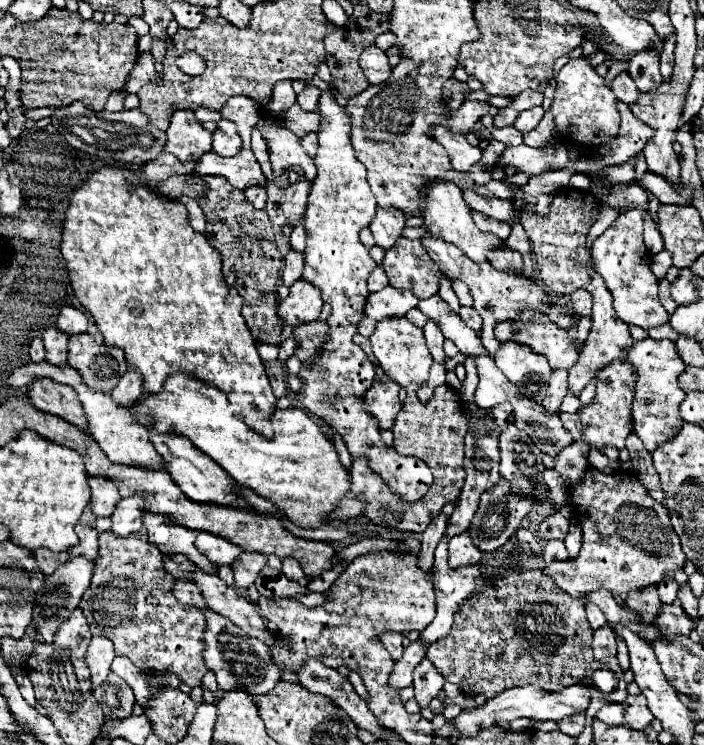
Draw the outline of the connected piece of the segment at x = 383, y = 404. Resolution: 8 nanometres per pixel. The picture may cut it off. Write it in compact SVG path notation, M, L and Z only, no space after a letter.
M376 364L376 378L372 386L364 392L360 398L364 410L368 410L380 424L380 428L390 430L398 412L402 409L402 404L398 400L400 384L390 380L384 370Z

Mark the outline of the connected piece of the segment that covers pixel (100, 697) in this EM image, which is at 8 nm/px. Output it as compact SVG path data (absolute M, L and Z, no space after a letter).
M114 672L108 674L106 682L100 684L100 688L94 690L94 698L100 702L100 706L104 710L104 716L108 720L112 716L128 718L132 714L134 704L136 704L132 688Z

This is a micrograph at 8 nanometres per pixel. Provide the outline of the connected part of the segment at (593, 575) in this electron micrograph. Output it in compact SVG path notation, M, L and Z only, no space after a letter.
M586 470L582 480L568 488L570 506L582 526L584 542L578 554L578 560L570 562L556 562L544 568L548 576L554 578L556 586L568 592L574 598L582 598L586 592L594 592L600 588L610 590L616 594L618 602L626 600L626 594L634 588L646 588L650 584L660 584L664 578L674 576L678 570L684 568L686 556L680 548L680 538L676 536L668 508L656 502L648 490L640 484L634 472L616 472L616 474L602 474L600 470Z

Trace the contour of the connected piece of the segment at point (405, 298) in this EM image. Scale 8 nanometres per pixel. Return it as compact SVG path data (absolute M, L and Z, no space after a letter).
M386 286L380 292L368 296L366 316L372 320L380 320L384 316L406 316L408 310L416 308L418 298L408 290L398 290L394 286Z

